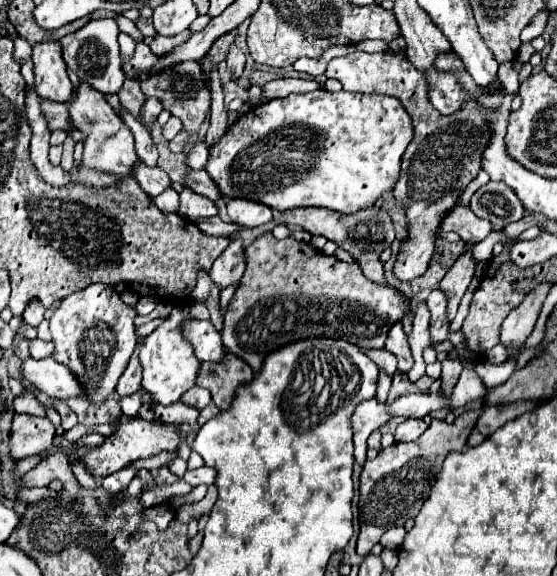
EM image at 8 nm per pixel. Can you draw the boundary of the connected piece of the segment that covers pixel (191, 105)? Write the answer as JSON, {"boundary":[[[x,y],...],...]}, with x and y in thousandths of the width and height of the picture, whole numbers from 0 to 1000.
{"boundary":[[[336,106],[336,109],[314,109],[314,116],[300,116],[285,127],[271,127],[253,141],[253,158],[264,168],[282,168],[307,200],[321,203],[329,210],[329,224],[318,231],[311,245],[303,245],[303,259],[311,266],[329,266],[336,248],[346,234],[354,234],[357,220],[372,207],[372,196],[379,189],[379,158],[375,158],[375,137],[368,137],[368,127],[361,120],[361,106]]]}

